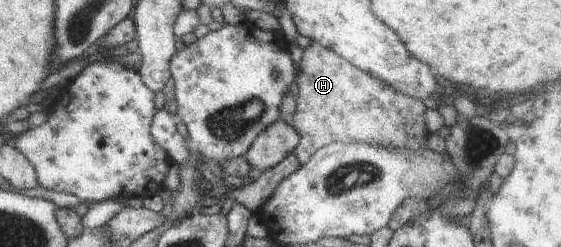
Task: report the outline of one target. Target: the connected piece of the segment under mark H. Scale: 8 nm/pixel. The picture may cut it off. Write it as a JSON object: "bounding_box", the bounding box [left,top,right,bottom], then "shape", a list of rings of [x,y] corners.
{"bounding_box":[292,42,430,165],"shape":[[[312,42],[304,48],[295,82],[299,91],[295,99],[296,109],[292,127],[299,135],[299,142],[293,153],[296,154],[300,165],[308,163],[315,151],[332,142],[344,144],[346,141],[364,141],[376,145],[392,145],[392,148],[408,148],[413,152],[419,151],[420,148],[428,148],[426,139],[430,136],[430,132],[424,120],[427,108],[420,100],[380,83],[378,79],[368,75],[368,72],[358,69],[323,45]]]}

